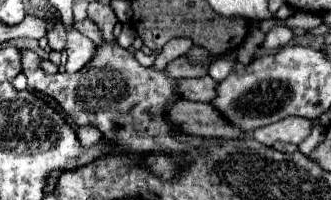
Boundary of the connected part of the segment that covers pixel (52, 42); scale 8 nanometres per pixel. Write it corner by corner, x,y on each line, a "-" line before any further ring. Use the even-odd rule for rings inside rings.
55,21
53,31
47,33
47,39
49,39
49,47
55,51
61,51
65,47
65,29
63,29
61,21

